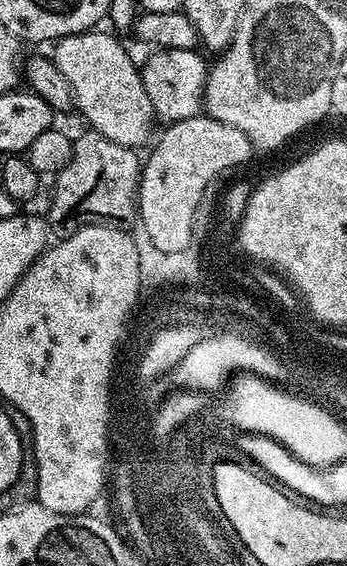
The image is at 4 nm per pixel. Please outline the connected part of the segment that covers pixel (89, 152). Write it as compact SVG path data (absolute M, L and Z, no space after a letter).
M85 131L79 137L73 138L74 150L72 151L72 159L68 159L68 163L57 173L53 178L54 190L50 193L50 210L44 213L45 220L48 222L48 229L54 235L69 235L81 229L84 225L112 225L117 226L119 223L126 223L122 221L135 220L138 217L138 183L140 180L140 157L139 154L133 149L124 147L120 143L112 143L112 139L104 139L104 135L95 133L93 131Z

